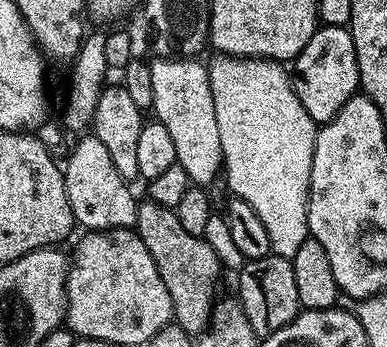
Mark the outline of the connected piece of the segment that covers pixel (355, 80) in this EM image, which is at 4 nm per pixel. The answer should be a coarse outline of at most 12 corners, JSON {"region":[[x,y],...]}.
{"region":[[322,25],[291,62],[299,104],[318,124],[358,93],[355,44]]}

